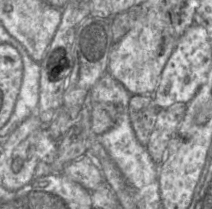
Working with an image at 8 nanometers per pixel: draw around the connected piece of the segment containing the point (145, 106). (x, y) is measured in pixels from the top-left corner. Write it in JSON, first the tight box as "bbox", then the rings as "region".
{"bbox":[129,95,158,146],"region":[[[131,95],[129,116],[135,136],[139,143],[147,146],[154,128],[158,107],[151,95]]]}

